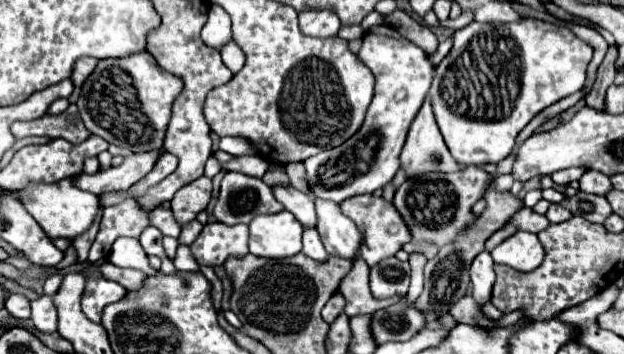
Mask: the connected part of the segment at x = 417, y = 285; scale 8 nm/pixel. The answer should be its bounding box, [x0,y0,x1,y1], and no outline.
[403,252,427,304]

